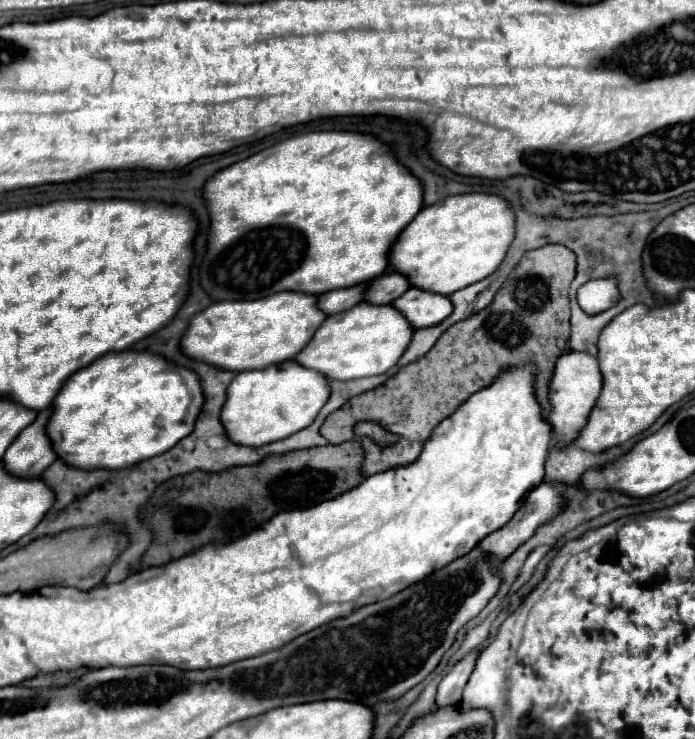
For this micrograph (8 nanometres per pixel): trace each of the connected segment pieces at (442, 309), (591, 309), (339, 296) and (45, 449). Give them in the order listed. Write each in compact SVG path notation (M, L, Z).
M411 287L405 295L395 299L393 307L397 307L415 329L437 325L453 313L453 303L449 303L447 295L423 291L417 287Z
M593 279L577 291L577 301L585 313L601 313L619 301L617 283L613 279Z
M361 283L357 287L345 287L341 291L327 291L325 295L319 295L319 307L327 315L347 311L365 299L365 289L367 289L367 283Z
M53 407L41 411L37 419L29 427L25 427L21 435L17 435L9 451L5 451L3 463L9 473L29 479L29 477L41 475L45 467L49 467L57 459L53 443L45 433L45 425L49 423L51 413L53 413Z

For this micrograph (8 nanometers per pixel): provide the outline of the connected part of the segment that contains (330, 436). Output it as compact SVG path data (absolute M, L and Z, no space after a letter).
M545 245L527 251L489 307L449 327L425 357L401 367L383 385L349 399L349 403L333 411L321 425L321 435L329 443L345 443L351 437L351 423L389 423L389 431L401 437L397 445L389 447L389 469L407 465L419 457L423 449L421 443L427 441L441 419L449 417L449 413L453 413L475 391L487 387L501 369L521 365L527 357L535 361L539 369L535 389L543 415L547 417L551 411L549 383L555 363L563 353L571 351L569 285L573 277L575 255L567 247Z

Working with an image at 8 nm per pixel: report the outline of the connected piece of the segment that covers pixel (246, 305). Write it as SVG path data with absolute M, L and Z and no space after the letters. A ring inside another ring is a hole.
M281 291L265 299L213 303L191 319L181 347L187 355L227 371L265 369L289 361L305 343L309 343L309 339L313 339L313 331L327 319L327 315L321 315L321 311L313 307L313 299L317 299L317 295Z

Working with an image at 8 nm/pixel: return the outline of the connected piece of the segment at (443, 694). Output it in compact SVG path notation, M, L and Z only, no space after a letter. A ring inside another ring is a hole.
M481 645L477 649L473 649L471 653L467 653L445 677L443 681L439 683L439 691L437 691L437 707L443 707L443 705L451 705L451 703L457 703L461 701L461 695L463 695L463 687L475 667L475 661L479 657L479 653L485 649L487 645Z

